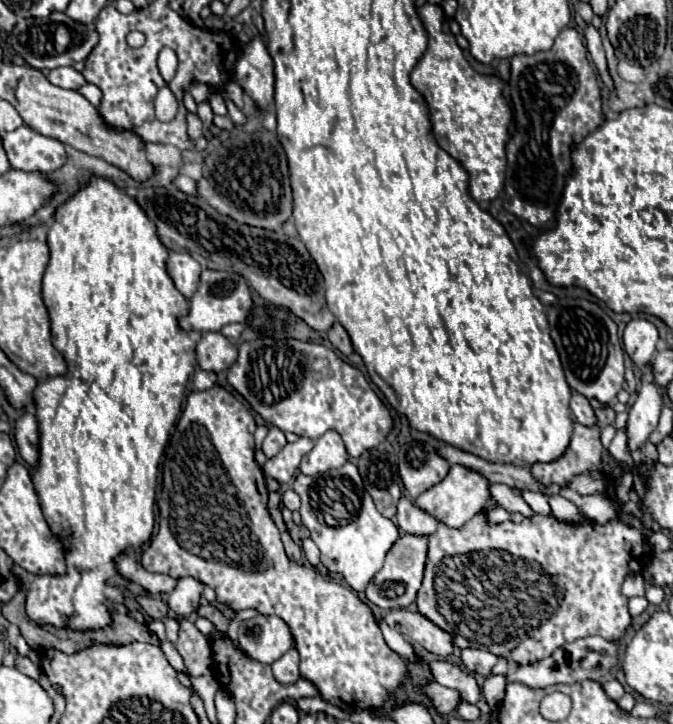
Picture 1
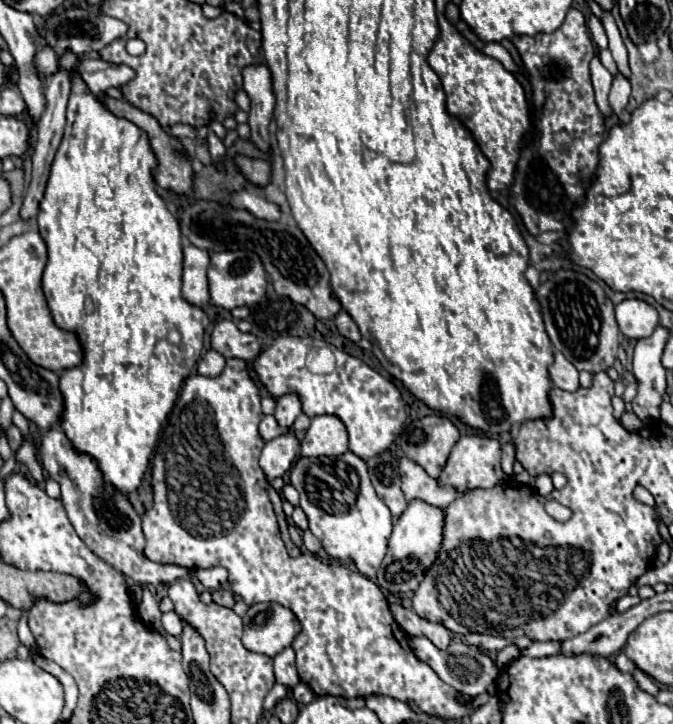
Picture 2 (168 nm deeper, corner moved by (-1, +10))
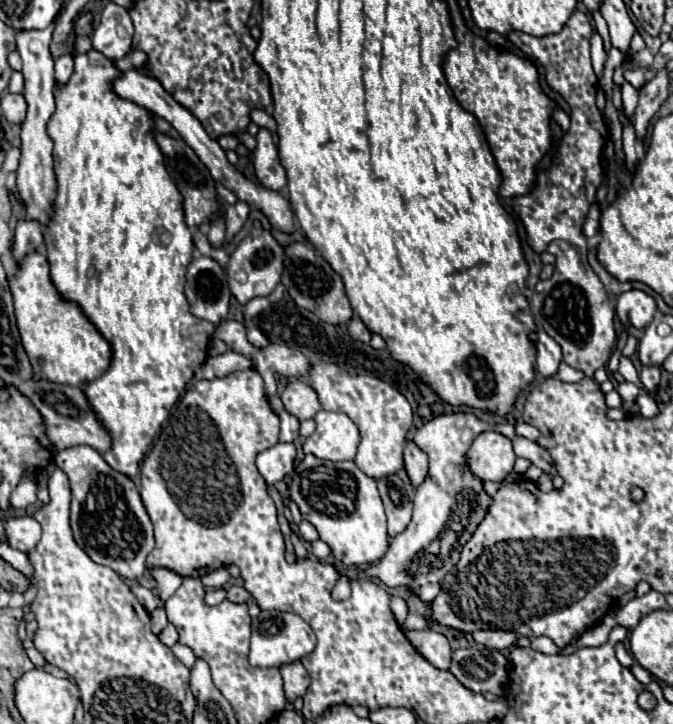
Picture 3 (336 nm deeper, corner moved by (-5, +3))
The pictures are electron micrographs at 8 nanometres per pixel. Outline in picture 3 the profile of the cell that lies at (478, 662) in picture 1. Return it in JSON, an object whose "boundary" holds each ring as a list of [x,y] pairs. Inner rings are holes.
{"boundary":[[[474,632],[472,634],[474,642],[484,646],[484,648],[494,648],[494,650],[510,650],[516,644],[516,634],[514,632]]]}

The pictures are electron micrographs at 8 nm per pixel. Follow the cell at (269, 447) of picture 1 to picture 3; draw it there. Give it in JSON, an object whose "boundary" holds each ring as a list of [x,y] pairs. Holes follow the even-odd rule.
{"boundary":[[[302,380],[288,382],[288,386],[286,386],[286,390],[282,392],[280,398],[284,402],[284,408],[292,416],[296,416],[300,422],[314,418],[316,412],[320,410],[320,402],[316,400],[316,394]]]}

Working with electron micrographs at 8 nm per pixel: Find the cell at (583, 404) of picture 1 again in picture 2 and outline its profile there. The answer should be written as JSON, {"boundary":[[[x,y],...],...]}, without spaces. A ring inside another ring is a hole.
{"boundary":[[[554,351],[554,363],[548,367],[548,373],[554,387],[566,389],[566,391],[574,391],[580,387],[578,369],[560,351]]]}

